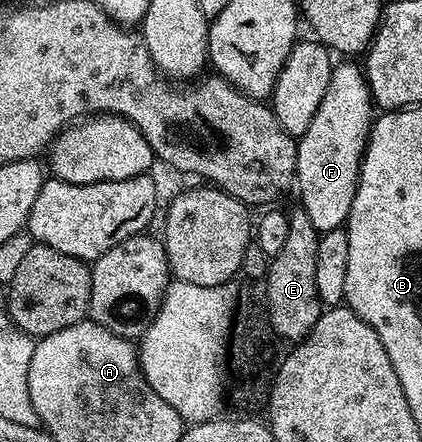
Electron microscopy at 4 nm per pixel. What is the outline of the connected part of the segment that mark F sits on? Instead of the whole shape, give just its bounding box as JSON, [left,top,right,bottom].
[296,60,376,232]

